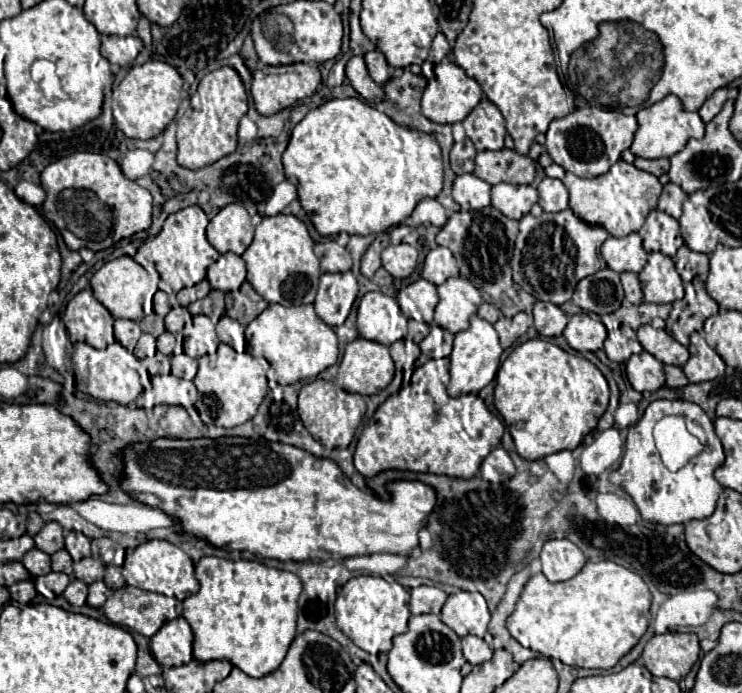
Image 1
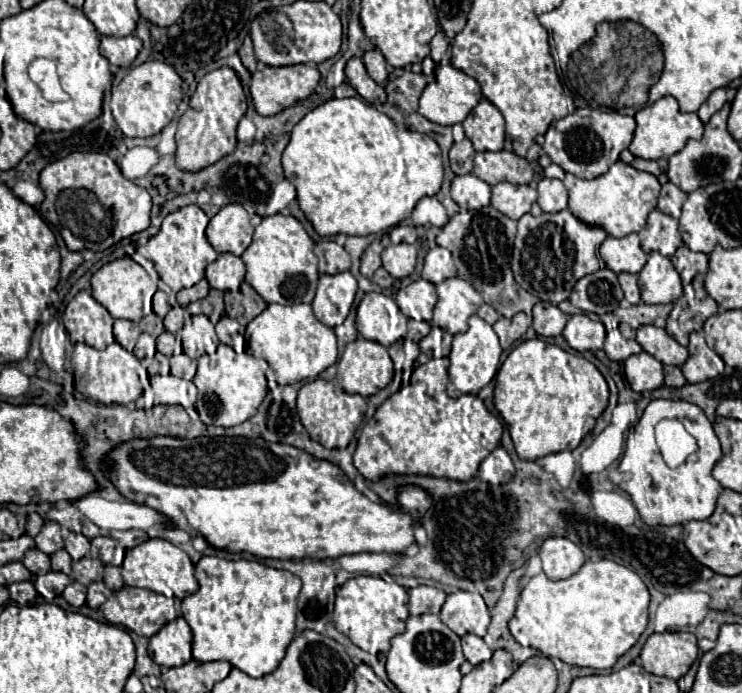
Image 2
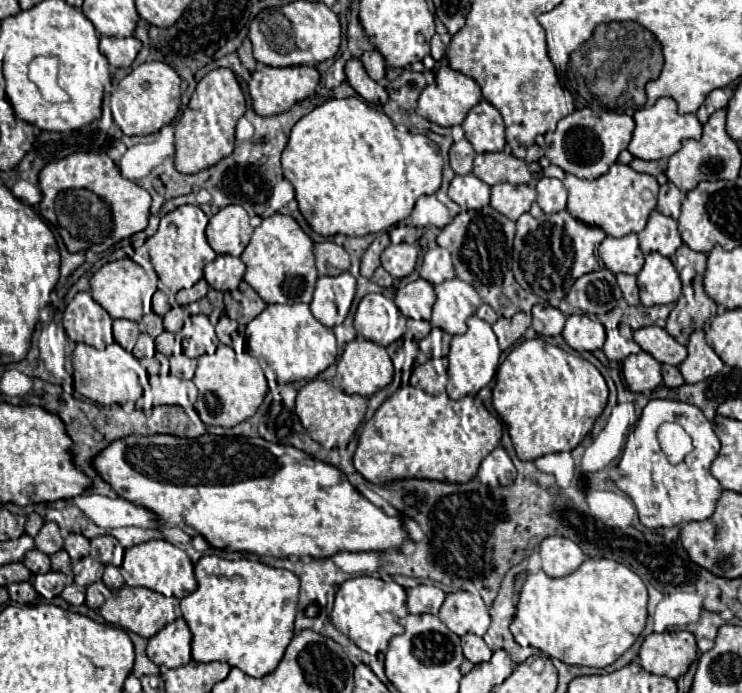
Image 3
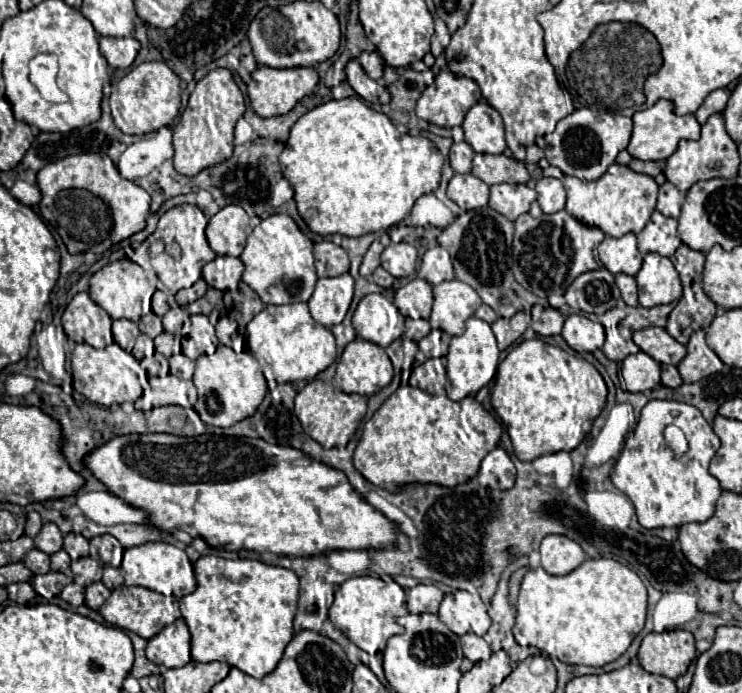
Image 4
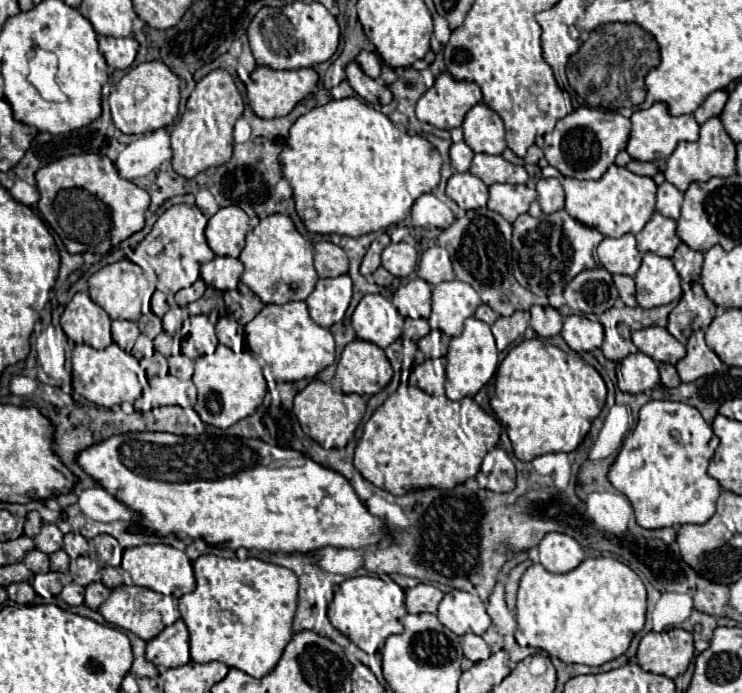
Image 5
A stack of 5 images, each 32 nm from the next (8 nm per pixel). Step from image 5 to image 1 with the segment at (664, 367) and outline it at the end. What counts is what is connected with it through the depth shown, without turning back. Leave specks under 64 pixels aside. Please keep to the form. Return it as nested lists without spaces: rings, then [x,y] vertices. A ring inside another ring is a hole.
[[[666,366],[666,386],[670,388],[684,388],[688,384],[688,378],[684,376],[684,372],[678,366]]]

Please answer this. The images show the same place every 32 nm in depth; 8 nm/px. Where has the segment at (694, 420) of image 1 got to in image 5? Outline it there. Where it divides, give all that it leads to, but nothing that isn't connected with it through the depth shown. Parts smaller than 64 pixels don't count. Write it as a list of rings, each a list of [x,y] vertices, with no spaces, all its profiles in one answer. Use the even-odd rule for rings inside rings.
[[[650,400],[642,406],[636,428],[626,436],[608,480],[618,492],[628,496],[642,528],[704,524],[714,516],[720,496],[720,484],[708,476],[708,462],[718,444],[718,436],[696,408],[670,400]],[[674,428],[680,430],[684,446],[676,446],[668,436]]]

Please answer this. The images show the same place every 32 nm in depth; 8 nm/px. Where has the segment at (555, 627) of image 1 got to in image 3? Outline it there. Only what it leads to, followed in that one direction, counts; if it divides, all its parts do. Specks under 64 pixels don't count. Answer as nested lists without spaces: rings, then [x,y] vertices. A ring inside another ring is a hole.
[[[586,560],[576,572],[564,578],[550,578],[542,570],[530,574],[520,590],[516,616],[510,624],[512,636],[520,646],[532,646],[548,658],[558,658],[566,664],[606,668],[614,664],[642,634],[648,618],[648,590],[638,574],[614,560]]]

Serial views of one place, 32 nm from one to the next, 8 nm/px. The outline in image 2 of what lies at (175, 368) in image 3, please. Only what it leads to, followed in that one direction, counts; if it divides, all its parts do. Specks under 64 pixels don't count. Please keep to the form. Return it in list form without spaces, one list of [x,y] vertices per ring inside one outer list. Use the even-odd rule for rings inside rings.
[[[174,354],[170,358],[170,362],[172,362],[172,374],[174,376],[186,378],[186,380],[194,378],[194,374],[196,374],[196,360],[188,358],[186,354]]]

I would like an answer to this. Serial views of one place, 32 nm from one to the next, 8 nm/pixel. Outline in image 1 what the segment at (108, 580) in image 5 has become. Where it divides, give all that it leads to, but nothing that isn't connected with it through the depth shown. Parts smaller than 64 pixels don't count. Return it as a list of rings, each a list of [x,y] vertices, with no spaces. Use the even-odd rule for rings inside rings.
[[[108,564],[108,566],[106,566],[106,576],[104,576],[104,582],[106,582],[106,586],[108,586],[110,590],[124,588],[124,586],[126,586],[126,580],[124,580],[124,576],[122,576],[122,568]]]

